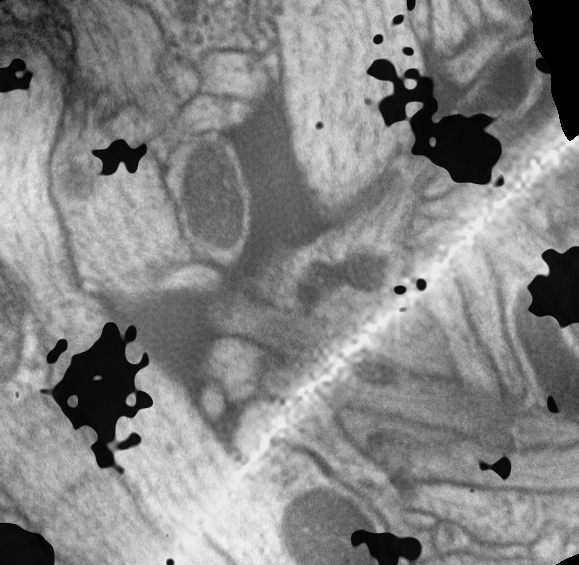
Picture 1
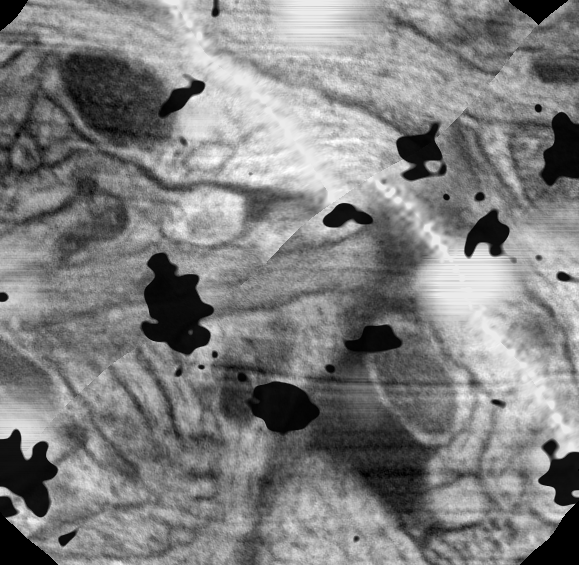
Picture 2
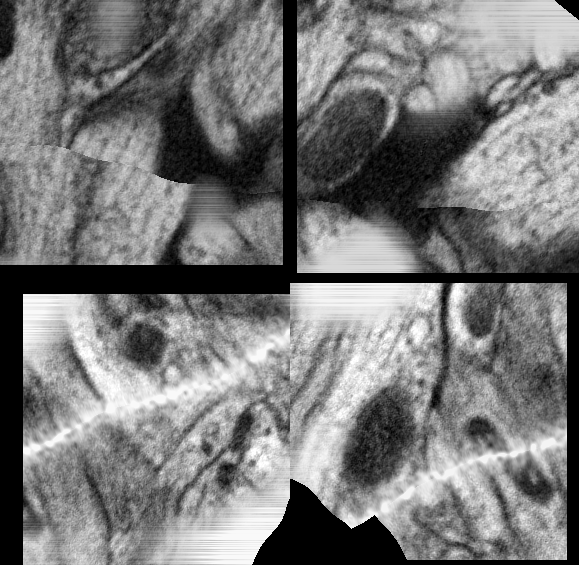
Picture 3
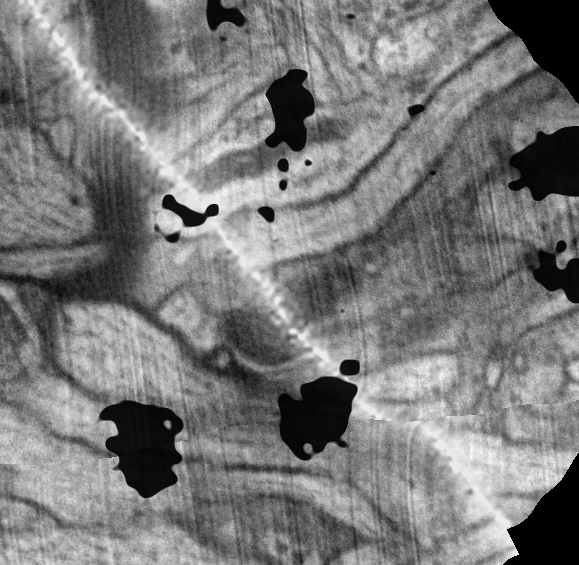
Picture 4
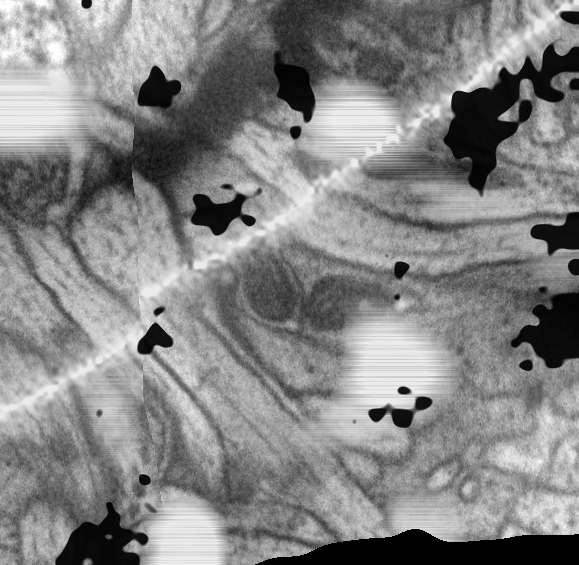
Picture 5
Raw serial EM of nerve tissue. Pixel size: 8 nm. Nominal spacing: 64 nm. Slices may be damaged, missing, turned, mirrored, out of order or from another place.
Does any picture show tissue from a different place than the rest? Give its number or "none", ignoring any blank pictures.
none

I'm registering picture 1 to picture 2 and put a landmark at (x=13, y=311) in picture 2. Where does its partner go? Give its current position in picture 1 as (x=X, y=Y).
(x=527, y=411)

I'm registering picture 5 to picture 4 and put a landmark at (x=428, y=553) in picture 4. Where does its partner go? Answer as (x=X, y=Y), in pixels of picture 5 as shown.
(x=242, y=535)

